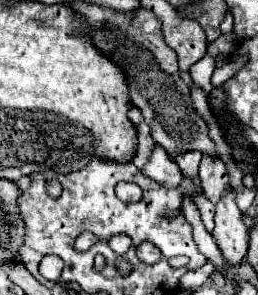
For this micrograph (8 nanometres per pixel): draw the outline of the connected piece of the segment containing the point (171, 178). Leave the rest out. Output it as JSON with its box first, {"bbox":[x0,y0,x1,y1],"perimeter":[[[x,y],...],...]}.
{"bbox":[142,145,182,187],"perimeter":[[[154,145],[148,163],[142,167],[142,173],[148,179],[152,179],[160,185],[166,185],[166,187],[176,187],[182,179],[180,167],[168,157],[168,153],[160,145]]]}

